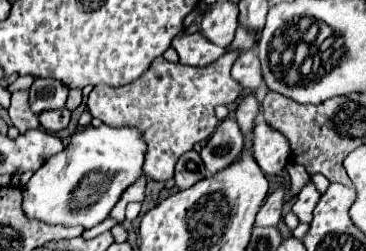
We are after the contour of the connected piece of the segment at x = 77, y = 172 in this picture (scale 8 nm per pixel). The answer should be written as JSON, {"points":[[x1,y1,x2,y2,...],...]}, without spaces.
{"points":[[82,128,60,154,32,174,22,188,22,212,44,224,92,228,108,218,120,194,142,174,144,152,146,144,134,128]]}

